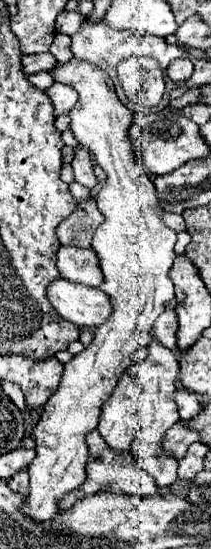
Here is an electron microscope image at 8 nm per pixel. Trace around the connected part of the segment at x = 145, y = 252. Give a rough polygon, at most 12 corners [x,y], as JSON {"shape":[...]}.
{"shape":[[72,59],[70,129],[106,171],[92,249],[112,315],[32,431],[20,513],[86,481],[86,435],[174,299],[176,231],[110,77]]}

